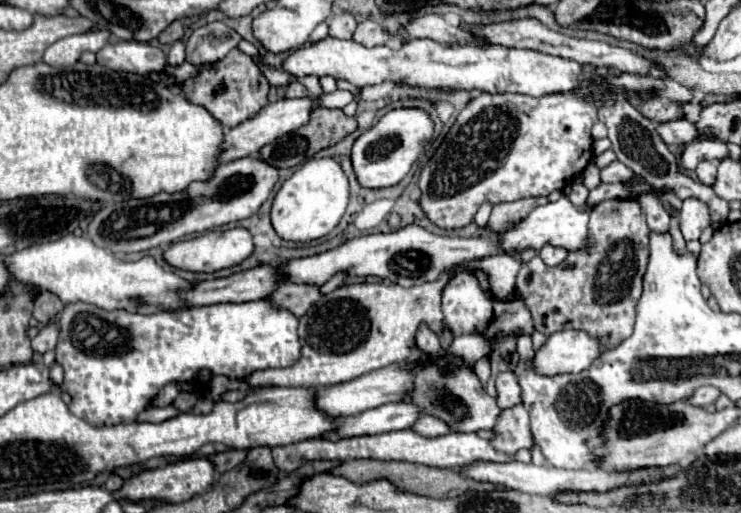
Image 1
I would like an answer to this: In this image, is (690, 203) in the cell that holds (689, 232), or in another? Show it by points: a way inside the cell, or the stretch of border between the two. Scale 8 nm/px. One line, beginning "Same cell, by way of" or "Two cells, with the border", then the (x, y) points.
Same cell, by way of (691, 218)

